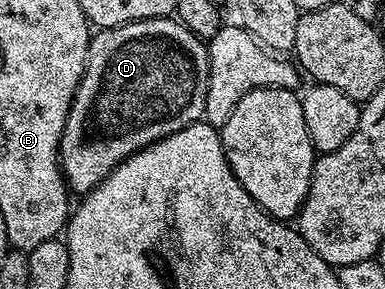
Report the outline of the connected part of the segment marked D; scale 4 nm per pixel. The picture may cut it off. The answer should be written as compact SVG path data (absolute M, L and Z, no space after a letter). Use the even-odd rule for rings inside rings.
M176 17L148 18L138 22L128 22L122 26L101 28L89 39L89 55L85 61L85 71L81 77L79 88L75 92L70 112L67 116L66 126L63 128L60 147L60 168L68 183L68 188L74 195L84 196L95 189L124 158L130 158L135 152L147 148L161 138L171 136L193 122L202 121L205 117L207 104L207 84L209 83L209 47L202 39L195 37Z

